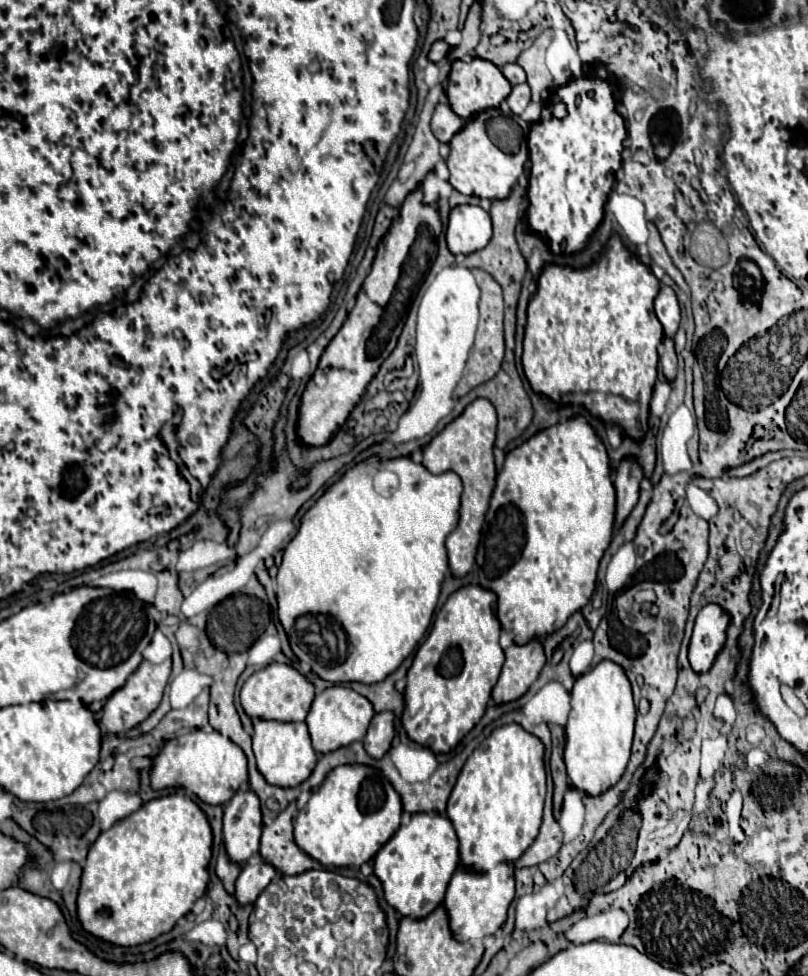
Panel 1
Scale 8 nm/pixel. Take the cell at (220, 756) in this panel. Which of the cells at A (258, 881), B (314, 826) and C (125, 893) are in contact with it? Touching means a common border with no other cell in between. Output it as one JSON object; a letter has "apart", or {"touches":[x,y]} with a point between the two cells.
{"A":"apart","B":"apart","C":{"touches":[184,791]}}

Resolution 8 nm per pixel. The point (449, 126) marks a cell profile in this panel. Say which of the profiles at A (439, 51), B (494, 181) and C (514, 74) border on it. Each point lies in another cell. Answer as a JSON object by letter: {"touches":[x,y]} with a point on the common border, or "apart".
{"A":"apart","B":{"touches":[455,132]},"C":"apart"}

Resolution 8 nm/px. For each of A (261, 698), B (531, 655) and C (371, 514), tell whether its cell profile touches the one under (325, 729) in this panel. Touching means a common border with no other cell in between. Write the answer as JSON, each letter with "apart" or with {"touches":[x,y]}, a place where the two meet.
{"A":{"touches":[310,707]},"B":"apart","C":{"touches":[340,683]}}

